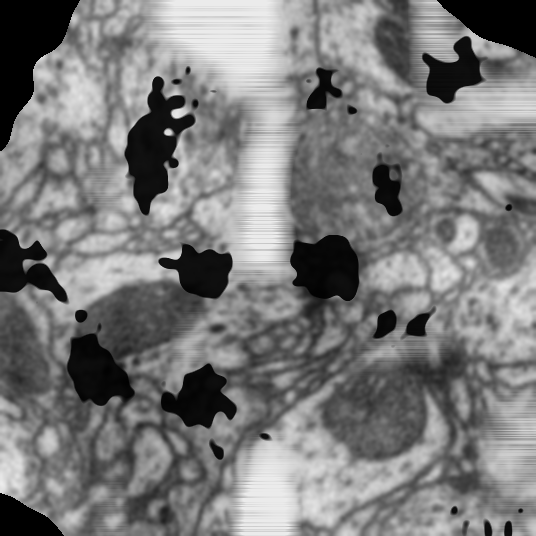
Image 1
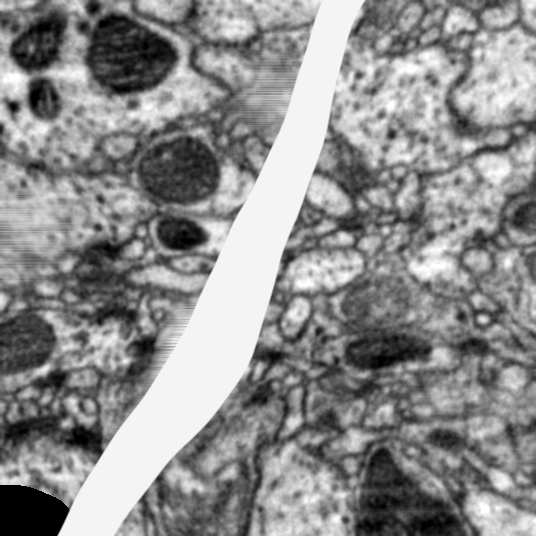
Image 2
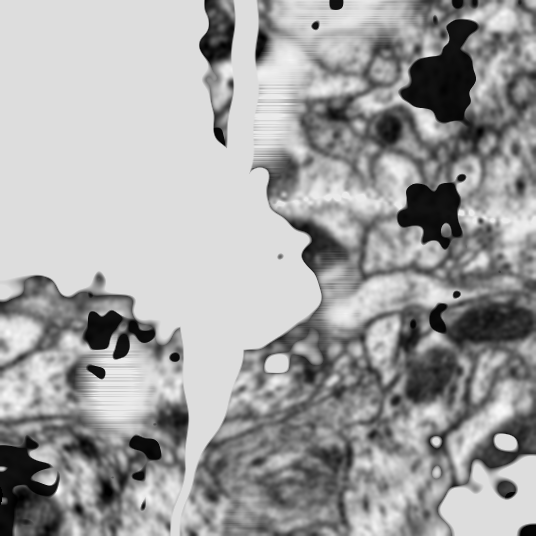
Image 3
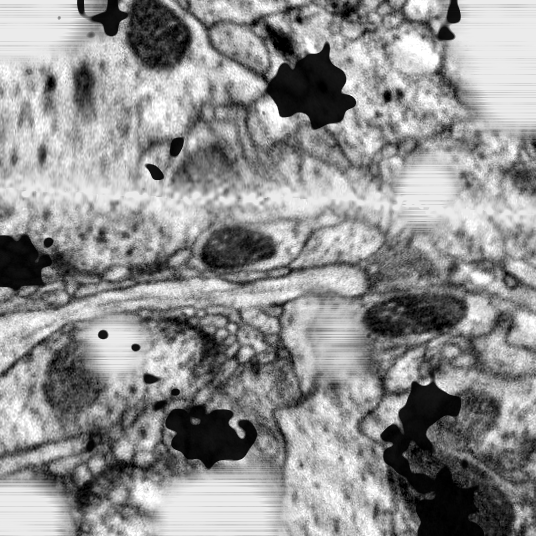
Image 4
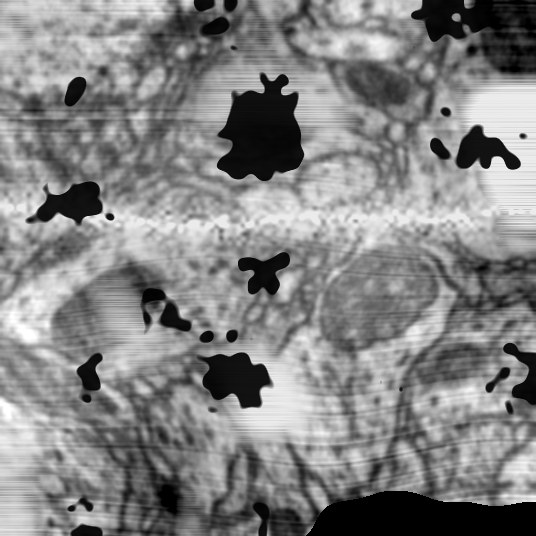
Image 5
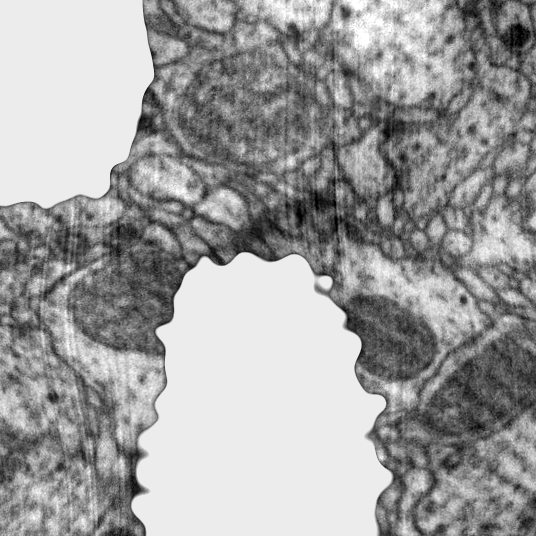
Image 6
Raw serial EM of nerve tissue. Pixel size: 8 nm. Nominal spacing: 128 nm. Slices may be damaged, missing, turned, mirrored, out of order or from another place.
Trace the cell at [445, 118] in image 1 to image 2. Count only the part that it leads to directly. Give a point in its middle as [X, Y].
[234, 67]

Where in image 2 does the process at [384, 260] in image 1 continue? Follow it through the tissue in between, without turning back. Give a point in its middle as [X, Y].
[319, 271]

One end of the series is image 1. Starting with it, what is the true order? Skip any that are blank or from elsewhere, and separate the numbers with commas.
1, 6, 5, 3, 4, 2

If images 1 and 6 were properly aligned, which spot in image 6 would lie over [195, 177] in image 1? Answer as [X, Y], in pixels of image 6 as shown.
[404, 158]

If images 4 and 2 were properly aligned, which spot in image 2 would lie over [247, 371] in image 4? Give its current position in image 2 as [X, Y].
[240, 404]

